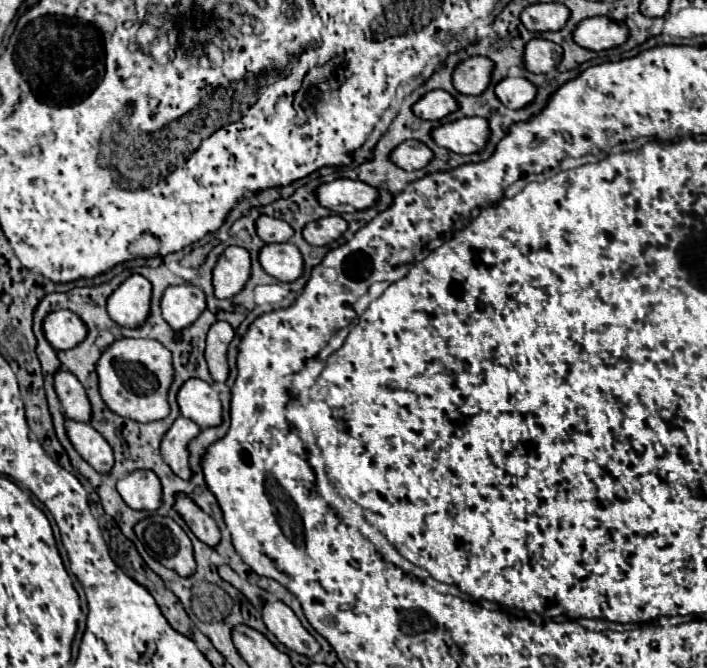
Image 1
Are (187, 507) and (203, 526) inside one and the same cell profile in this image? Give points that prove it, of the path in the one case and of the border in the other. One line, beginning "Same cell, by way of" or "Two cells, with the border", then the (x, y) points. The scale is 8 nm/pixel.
Same cell, by way of (197, 517)

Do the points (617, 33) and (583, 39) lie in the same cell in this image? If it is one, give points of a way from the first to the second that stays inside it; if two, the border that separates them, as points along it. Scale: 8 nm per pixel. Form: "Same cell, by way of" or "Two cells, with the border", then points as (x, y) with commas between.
Same cell, by way of (600, 34)

